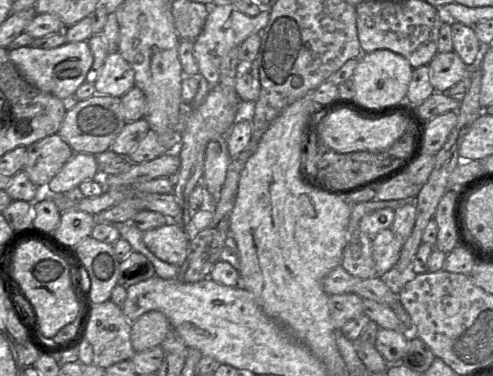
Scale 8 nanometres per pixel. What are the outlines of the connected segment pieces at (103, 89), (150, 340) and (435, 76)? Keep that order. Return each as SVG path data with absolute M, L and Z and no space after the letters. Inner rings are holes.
M116 51L109 53L94 84L98 94L122 97L135 86L135 72Z
M151 310L131 323L131 343L135 352L161 345L171 325L160 311Z
M455 51L437 52L428 67L431 83L437 92L447 92L466 76L469 68Z

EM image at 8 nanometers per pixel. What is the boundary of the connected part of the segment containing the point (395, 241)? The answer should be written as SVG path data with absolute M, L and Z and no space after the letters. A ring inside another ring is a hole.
M391 228L379 232L373 239L373 257L377 266L378 276L388 277L390 271L400 259L403 241Z

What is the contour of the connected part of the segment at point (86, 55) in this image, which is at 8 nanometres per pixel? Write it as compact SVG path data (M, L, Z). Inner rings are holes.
M88 41L66 42L49 49L24 46L8 51L8 56L27 82L61 100L74 94L85 82L94 60Z

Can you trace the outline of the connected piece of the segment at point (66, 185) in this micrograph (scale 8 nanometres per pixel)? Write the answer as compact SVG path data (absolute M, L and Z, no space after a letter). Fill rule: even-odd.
M74 153L64 164L61 170L50 180L46 186L47 193L63 193L71 190L85 180L100 179L107 175L101 175L98 171L95 155L91 153Z

